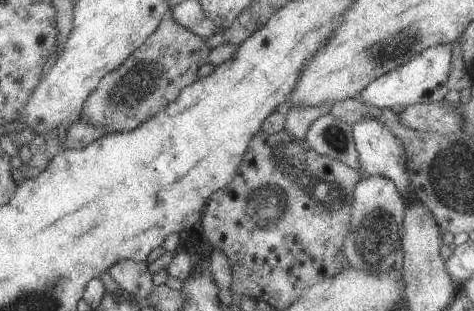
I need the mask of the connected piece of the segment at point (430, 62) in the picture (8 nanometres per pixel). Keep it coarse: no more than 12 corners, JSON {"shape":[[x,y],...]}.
{"shape":[[451,44],[429,46],[358,98],[391,109],[443,100]]}

